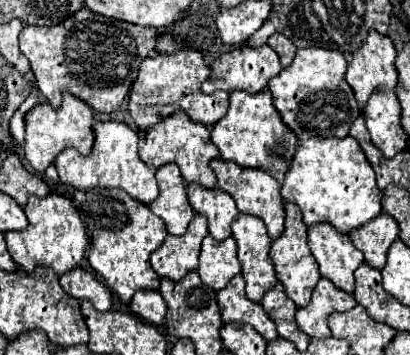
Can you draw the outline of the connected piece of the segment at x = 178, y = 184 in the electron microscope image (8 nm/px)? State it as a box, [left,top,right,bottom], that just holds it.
[150,164,194,236]

